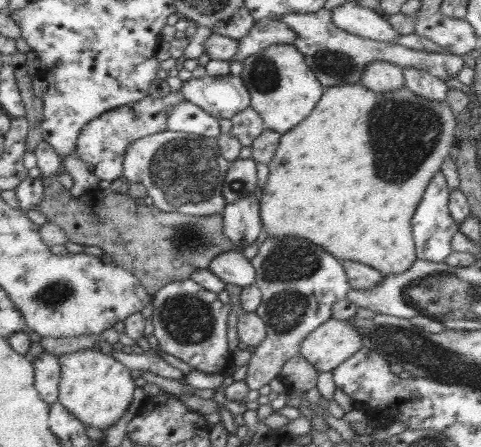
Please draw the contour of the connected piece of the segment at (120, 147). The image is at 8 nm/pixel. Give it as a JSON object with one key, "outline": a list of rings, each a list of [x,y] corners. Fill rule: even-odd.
{"outline":[[[170,91],[167,96],[153,98],[146,95],[142,100],[130,105],[113,108],[93,118],[80,131],[75,153],[83,160],[100,180],[113,181],[123,176],[123,160],[129,146],[139,138],[164,132],[167,129],[167,120],[170,111],[185,100],[182,93]]]}

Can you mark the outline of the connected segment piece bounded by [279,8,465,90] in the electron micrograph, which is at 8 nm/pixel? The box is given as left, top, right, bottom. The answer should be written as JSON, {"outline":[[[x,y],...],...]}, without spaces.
{"outline":[[[322,8],[319,12],[312,14],[286,14],[286,16],[279,18],[281,22],[295,30],[297,39],[293,42],[293,45],[304,55],[306,64],[316,75],[324,90],[330,86],[360,83],[364,69],[375,60],[391,62],[401,69],[423,70],[444,81],[457,78],[458,73],[465,66],[462,56],[453,55],[450,52],[442,54],[440,52],[414,50],[398,43],[378,42],[350,34],[336,26],[330,15],[332,15],[330,10]]]}

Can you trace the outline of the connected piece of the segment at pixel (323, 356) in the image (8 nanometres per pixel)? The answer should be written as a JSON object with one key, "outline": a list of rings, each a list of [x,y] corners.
{"outline":[[[331,317],[324,324],[318,326],[302,342],[299,354],[306,359],[319,373],[333,371],[339,364],[352,357],[358,350],[364,347],[362,345],[362,335],[359,330],[353,327],[350,319],[338,320]]]}

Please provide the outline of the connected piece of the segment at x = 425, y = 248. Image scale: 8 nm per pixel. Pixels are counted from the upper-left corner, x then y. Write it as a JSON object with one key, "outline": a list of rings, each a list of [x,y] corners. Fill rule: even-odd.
{"outline":[[[438,171],[428,183],[422,202],[416,207],[416,212],[412,216],[412,237],[414,237],[414,247],[416,247],[417,259],[430,260],[432,262],[445,262],[451,254],[450,242],[454,234],[459,232],[459,226],[451,218],[448,207],[448,195],[450,188],[445,176]]]}

